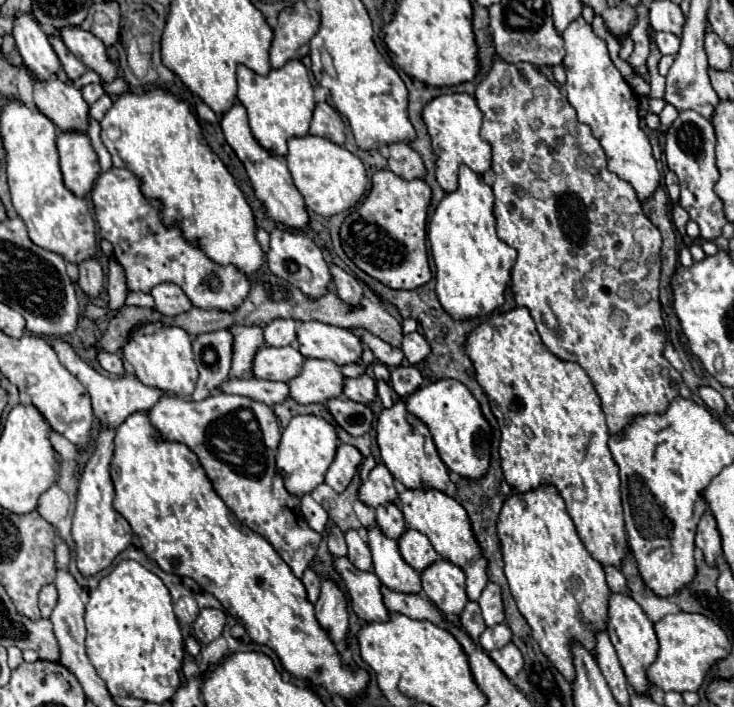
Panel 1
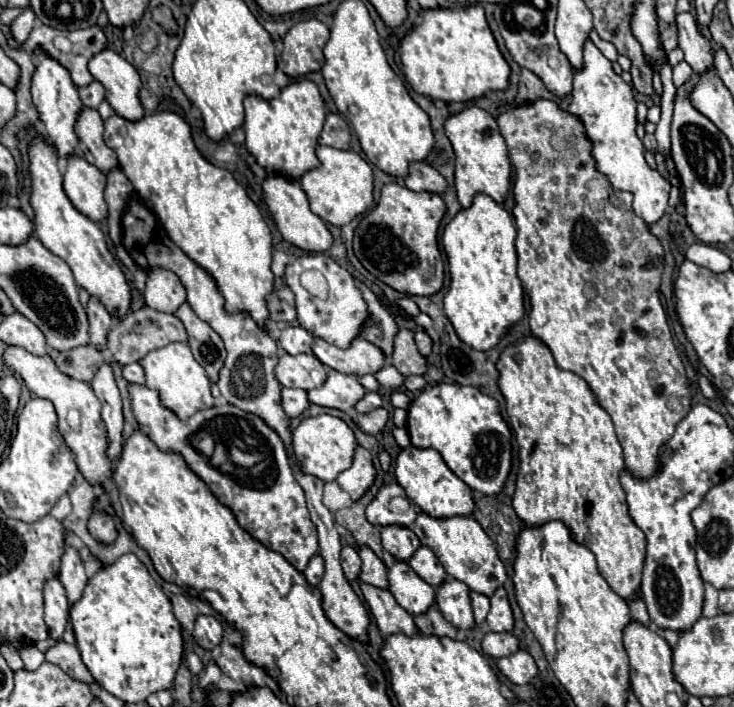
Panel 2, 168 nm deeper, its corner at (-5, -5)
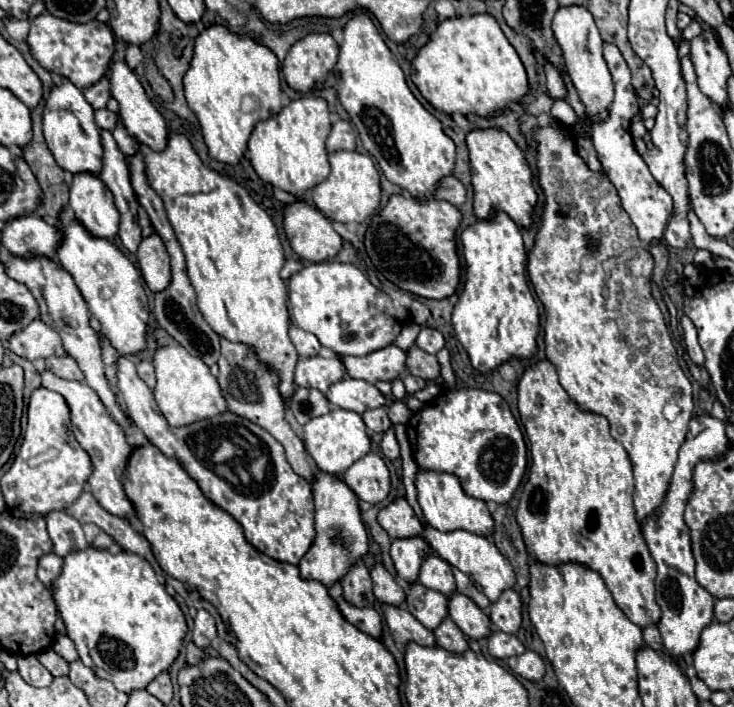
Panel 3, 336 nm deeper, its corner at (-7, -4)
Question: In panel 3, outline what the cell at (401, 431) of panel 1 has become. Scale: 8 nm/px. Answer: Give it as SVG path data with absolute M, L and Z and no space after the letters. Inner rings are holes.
M417 472L417 492L419 492L419 504L423 510L423 518L429 526L441 530L441 532L453 532L453 530L467 530L471 534L479 536L491 536L491 530L495 528L493 516L483 500L471 498L463 492L457 476L453 474L439 474L439 472Z

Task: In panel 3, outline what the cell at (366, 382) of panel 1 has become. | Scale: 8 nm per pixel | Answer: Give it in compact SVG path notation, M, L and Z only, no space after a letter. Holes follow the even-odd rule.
M375 408L375 410L367 410L363 414L363 420L367 424L367 428L371 432L377 432L377 434L385 434L393 424L387 416L387 408Z

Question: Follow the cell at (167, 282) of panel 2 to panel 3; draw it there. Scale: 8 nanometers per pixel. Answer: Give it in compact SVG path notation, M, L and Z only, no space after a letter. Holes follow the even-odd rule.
M151 234L143 238L137 250L137 260L141 274L149 286L151 292L161 292L171 282L171 266L169 266L169 254L159 238L159 234Z

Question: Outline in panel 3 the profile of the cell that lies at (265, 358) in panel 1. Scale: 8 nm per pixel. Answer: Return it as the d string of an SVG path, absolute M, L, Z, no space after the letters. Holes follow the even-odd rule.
M339 356L333 358L299 358L295 368L295 384L305 388L317 388L321 392L327 392L331 384L345 378L345 366L339 360Z

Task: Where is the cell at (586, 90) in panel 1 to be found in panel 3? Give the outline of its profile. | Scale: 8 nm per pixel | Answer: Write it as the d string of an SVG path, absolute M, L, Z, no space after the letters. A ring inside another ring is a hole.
M605 44L603 46L603 56L607 60L607 66L609 66L613 82L615 82L615 100L609 108L609 120L593 124L593 146L597 150L599 162L603 164L603 172L609 176L609 180L617 188L621 206L625 208L625 212L633 220L633 224L639 232L639 238L649 244L653 238L657 238L657 240L663 238L667 218L671 216L671 210L673 210L671 196L655 182L655 178L651 176L645 160L637 154L637 150L633 146L631 118L639 112L639 104L637 104L637 94L631 86L629 66L623 60L623 56L621 56L621 52L615 44Z

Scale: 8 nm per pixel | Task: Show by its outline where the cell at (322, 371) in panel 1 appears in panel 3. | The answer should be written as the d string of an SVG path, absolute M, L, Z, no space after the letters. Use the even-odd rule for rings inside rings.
M343 378L341 382L335 382L327 394L331 404L353 410L357 414L363 414L365 410L379 408L387 404L387 398L377 390L377 386L365 382L365 380L355 380L355 378Z

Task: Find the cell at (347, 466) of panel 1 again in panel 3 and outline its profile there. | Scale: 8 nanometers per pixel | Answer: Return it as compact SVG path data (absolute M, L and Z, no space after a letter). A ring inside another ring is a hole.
M369 452L361 460L357 460L343 476L347 486L365 502L379 504L389 496L391 476L389 468L379 454Z

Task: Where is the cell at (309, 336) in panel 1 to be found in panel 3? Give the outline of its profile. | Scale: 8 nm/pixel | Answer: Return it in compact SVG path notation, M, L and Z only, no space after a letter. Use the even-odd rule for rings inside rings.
M393 344L383 348L383 350L361 356L361 358L347 356L347 358L341 358L341 360L343 360L347 374L351 378L359 378L359 380L365 380L365 382L371 382L371 384L375 384L379 380L393 382L407 368L407 364L405 364L407 352L401 350L399 346L393 346Z

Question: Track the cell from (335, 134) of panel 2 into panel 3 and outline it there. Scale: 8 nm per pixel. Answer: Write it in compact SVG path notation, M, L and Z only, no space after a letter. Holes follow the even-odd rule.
M337 120L327 138L327 150L329 154L337 150L355 150L355 142L357 142L357 136L353 126L347 120Z

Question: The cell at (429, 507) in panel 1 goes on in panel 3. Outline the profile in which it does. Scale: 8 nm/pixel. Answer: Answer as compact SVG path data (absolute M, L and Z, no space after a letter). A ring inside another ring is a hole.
M431 526L425 528L423 532L423 538L431 544L431 548L443 558L447 560L451 566L457 566L463 574L467 574L475 588L485 594L489 598L489 602L493 604L499 594L507 588L513 588L515 584L515 572L509 564L507 558L503 558L503 554L495 548L495 544L483 536L477 536L477 534L471 534L471 532L465 532L465 530L455 530L455 532L439 532Z

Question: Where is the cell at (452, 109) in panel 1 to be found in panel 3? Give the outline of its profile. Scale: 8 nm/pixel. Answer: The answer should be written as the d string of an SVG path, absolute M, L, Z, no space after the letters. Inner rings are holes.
M497 128L473 130L467 134L467 148L471 160L473 188L475 188L475 214L479 220L491 220L497 212L505 212L517 226L533 226L533 210L537 206L537 188L533 184L533 170L525 154L509 138L507 132Z

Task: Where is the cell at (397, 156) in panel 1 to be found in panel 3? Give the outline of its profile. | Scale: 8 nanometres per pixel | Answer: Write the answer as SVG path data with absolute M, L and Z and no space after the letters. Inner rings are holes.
M455 176L443 178L441 184L439 184L439 188L437 188L437 194L435 194L437 200L451 202L457 208L465 202L465 196L467 196L467 190L465 190L465 186Z

